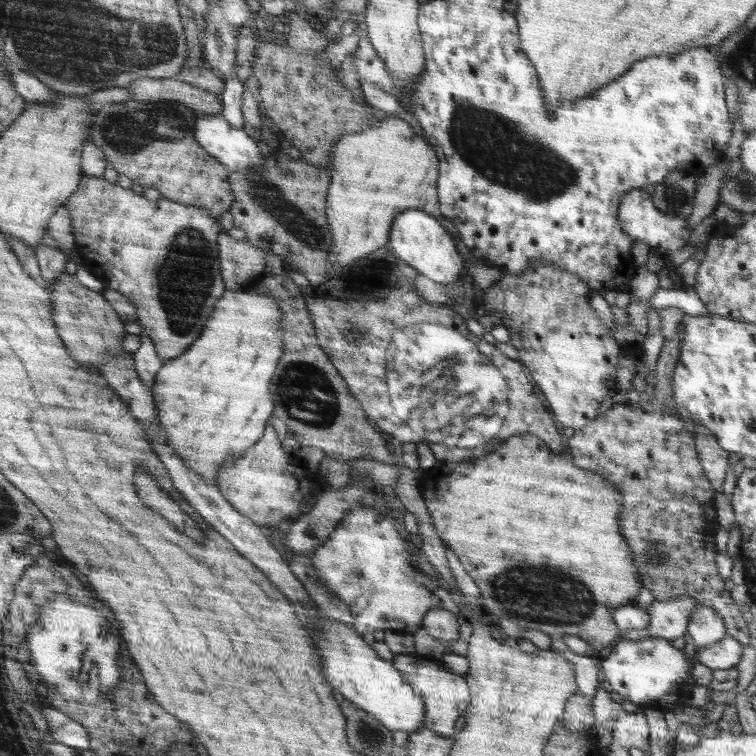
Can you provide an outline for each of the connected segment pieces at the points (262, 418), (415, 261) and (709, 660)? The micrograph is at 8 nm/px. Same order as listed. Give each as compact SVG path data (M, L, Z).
M255 283L240 291L225 292L214 307L212 319L192 346L178 358L164 363L156 375L157 384L153 390L159 408L159 423L169 434L171 445L178 450L180 461L208 484L218 484L225 464L240 459L246 448L257 442L272 416L274 403L269 391L270 379L285 345L280 312L273 296L257 291Z
M412 208L402 211L400 215L396 216L388 248L392 248L393 253L400 260L404 260L418 273L429 277L434 282L453 286L454 283L461 282L458 278L462 278L466 274L466 268L464 268L464 260L460 258L456 244L450 235L430 213Z
M727 634L724 639L719 640L712 646L700 648L696 652L696 659L712 670L732 670L738 665L744 654L742 646L733 636Z

